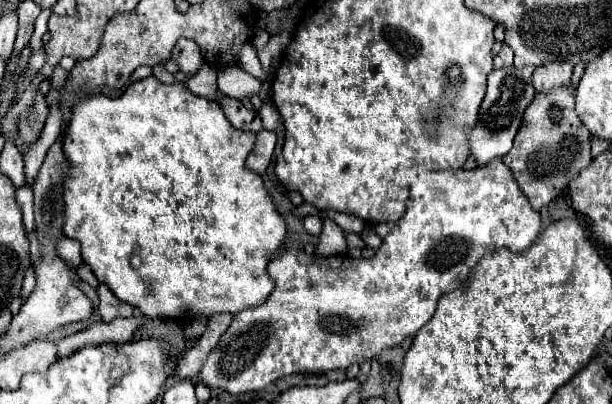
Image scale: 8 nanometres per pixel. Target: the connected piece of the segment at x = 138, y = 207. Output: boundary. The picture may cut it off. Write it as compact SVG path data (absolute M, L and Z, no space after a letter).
M149 76L149 78L143 78L143 80L135 82L135 84L131 84L131 86L129 86L121 96L117 96L117 98L109 98L109 96L105 96L105 94L87 96L87 98L79 100L79 102L73 106L73 118L71 118L71 122L69 122L69 128L65 130L63 150L65 150L65 156L67 156L67 160L69 160L71 176L67 176L67 180L63 182L63 196L65 196L65 226L63 226L63 232L65 232L67 238L73 238L73 240L79 240L79 242L81 242L81 256L83 256L83 260L93 268L97 280L103 282L103 284L107 284L107 286L115 292L115 296L117 296L119 300L125 300L127 304L139 308L147 318L183 318L183 316L190 316L190 320L192 320L199 316L206 316L209 318L209 316L219 314L219 312L235 314L235 312L241 312L241 310L245 310L245 308L259 306L259 304L263 304L263 302L267 300L267 296L269 296L271 290L273 290L273 280L271 280L269 274L267 274L267 264L269 264L273 252L283 244L285 234L287 234L287 228L285 228L285 222L283 222L281 214L277 212L277 208L275 208L275 204L273 204L273 200L271 200L271 196L269 196L269 192L267 192L267 188L265 188L261 176L259 176L257 172L245 168L245 158L247 158L247 154L251 152L253 144L255 144L255 132L243 132L243 130L233 128L231 122L227 120L223 108L221 108L217 102L207 100L207 98L203 98L203 96L191 94L191 92L185 88L183 82L179 82L179 84L161 84L155 76Z

